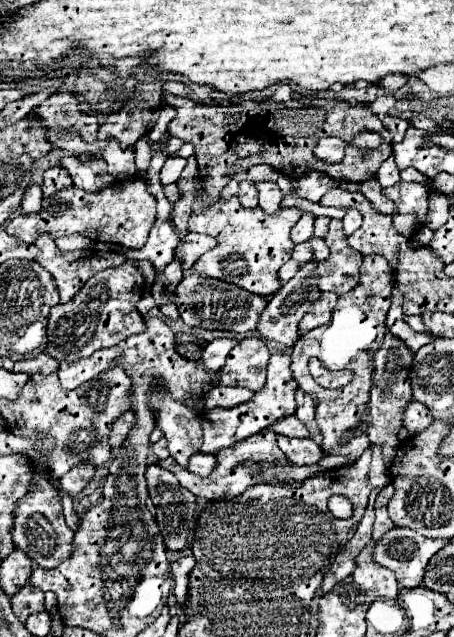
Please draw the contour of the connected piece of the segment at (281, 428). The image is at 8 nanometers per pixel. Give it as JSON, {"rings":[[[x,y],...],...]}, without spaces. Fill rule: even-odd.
{"rings":[[[288,416],[288,418],[282,418],[280,422],[276,422],[276,426],[270,426],[276,434],[284,434],[284,436],[290,436],[290,438],[308,438],[310,432],[306,428],[304,422],[300,422],[296,416]]]}

